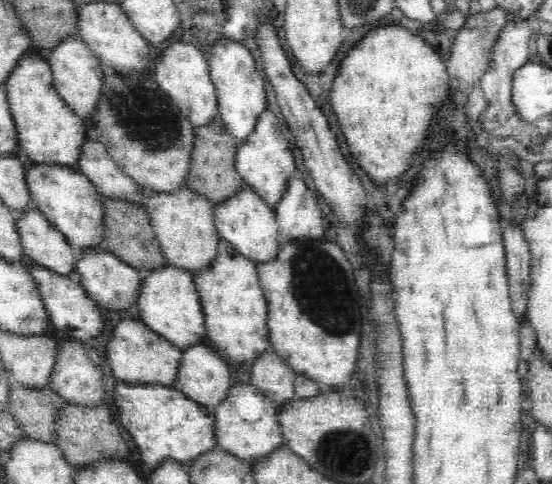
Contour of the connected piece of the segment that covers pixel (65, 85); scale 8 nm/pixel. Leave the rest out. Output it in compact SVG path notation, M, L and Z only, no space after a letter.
M77 34L61 37L49 51L47 63L52 73L52 84L63 102L71 106L81 119L90 117L95 102L101 97L103 72L100 61L93 55L88 45Z

